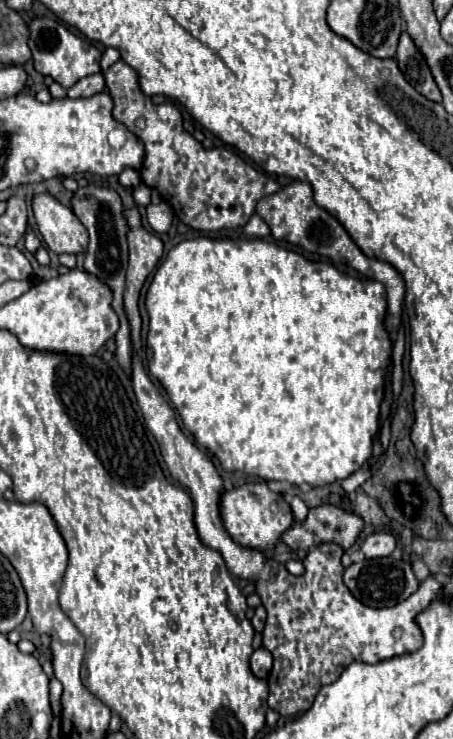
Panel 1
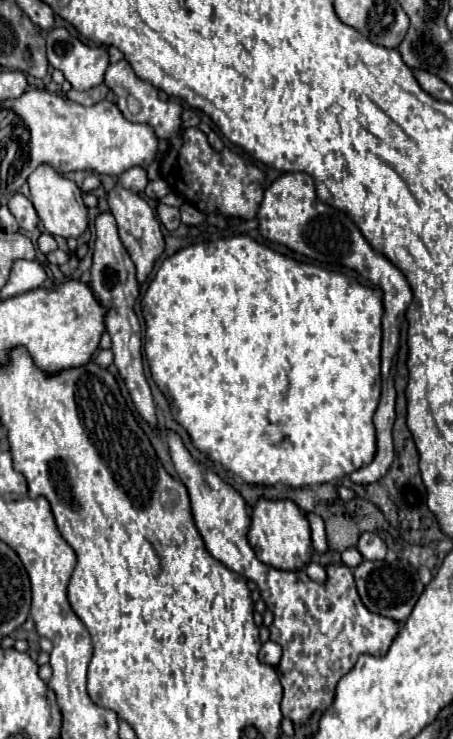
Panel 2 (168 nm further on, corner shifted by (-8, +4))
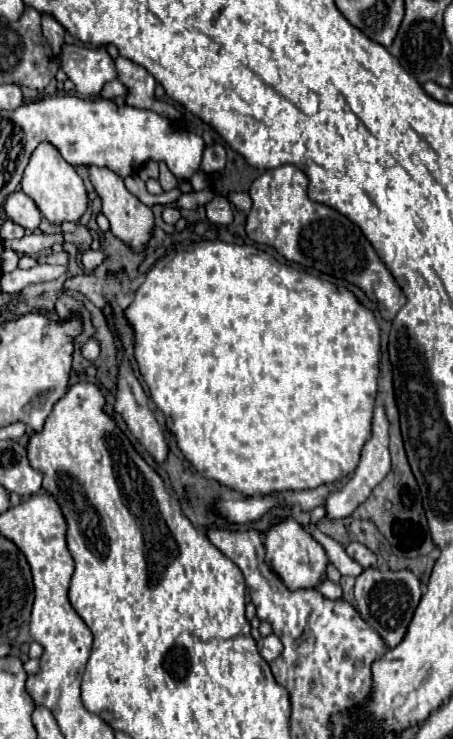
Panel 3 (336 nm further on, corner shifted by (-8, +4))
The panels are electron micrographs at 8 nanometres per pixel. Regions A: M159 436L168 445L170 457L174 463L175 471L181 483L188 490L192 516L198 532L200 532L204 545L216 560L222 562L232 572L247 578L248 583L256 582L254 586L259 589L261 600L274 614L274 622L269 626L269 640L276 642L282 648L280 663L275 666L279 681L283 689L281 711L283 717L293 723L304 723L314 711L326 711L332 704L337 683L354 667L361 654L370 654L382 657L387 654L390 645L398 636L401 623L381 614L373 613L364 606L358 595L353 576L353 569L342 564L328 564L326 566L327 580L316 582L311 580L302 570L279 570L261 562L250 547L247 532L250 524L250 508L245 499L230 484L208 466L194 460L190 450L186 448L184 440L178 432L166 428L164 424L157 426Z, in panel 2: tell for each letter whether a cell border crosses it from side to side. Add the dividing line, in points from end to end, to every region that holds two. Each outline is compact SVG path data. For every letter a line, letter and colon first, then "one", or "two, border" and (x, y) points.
A: one

